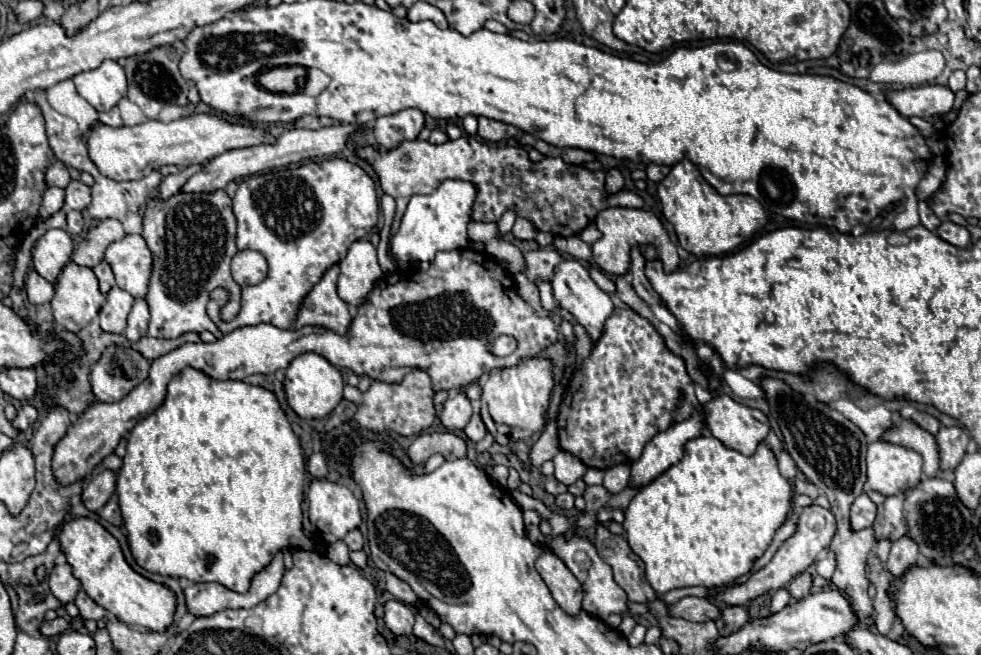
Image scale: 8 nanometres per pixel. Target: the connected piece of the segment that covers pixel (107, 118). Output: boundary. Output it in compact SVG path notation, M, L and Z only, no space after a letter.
M114 106L114 108L112 108L112 110L108 110L108 112L102 112L102 114L98 116L98 120L100 120L102 124L108 124L108 126L122 126L118 106Z

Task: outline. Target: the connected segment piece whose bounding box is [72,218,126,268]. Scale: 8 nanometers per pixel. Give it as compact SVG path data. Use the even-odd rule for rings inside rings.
M114 218L102 220L98 226L86 230L82 234L82 240L74 248L72 260L76 264L80 264L80 266L94 268L104 258L106 248L112 242L122 240L124 236L126 236L126 232L124 232L124 228L122 228L122 224L118 220L114 220Z

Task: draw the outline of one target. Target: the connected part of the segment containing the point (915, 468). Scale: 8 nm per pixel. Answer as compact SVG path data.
M876 440L868 446L866 488L884 496L910 490L922 480L922 458L902 446Z

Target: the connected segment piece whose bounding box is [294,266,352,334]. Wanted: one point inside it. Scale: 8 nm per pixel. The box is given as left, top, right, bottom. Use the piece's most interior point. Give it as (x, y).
(322, 307)

